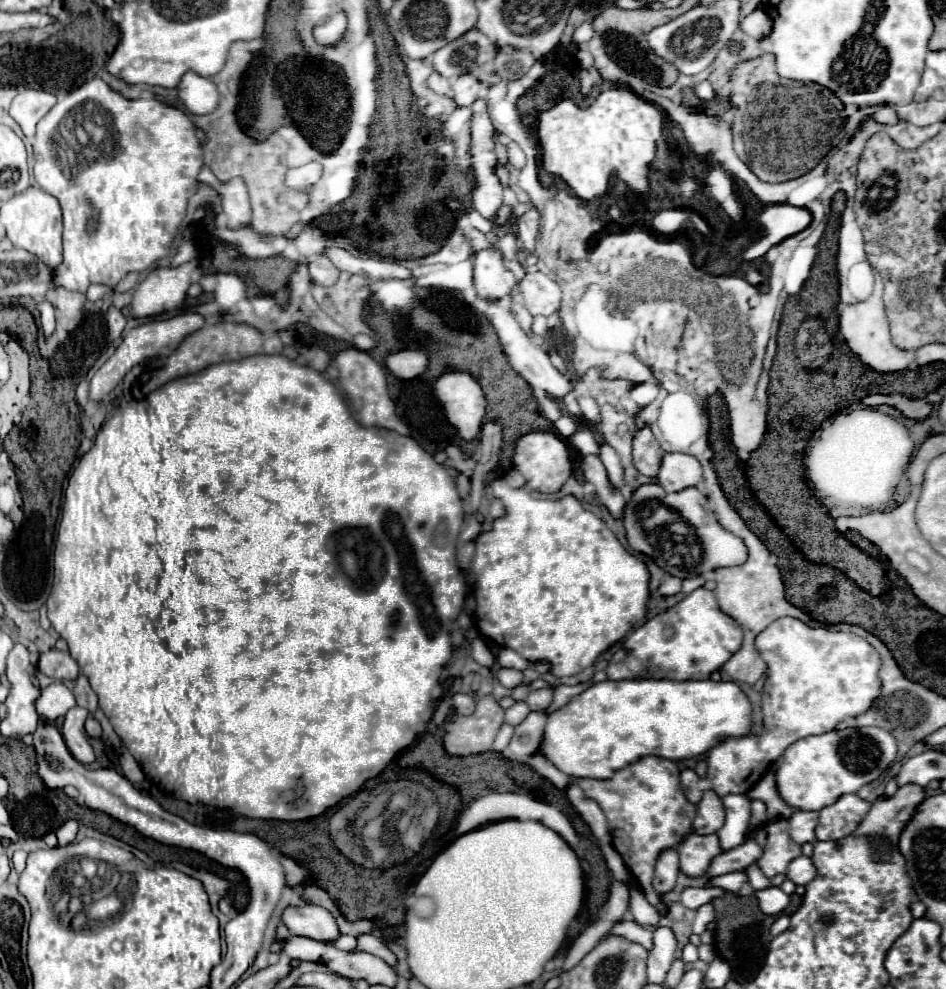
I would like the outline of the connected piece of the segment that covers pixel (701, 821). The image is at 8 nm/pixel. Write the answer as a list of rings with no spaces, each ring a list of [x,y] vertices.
[[[705,791],[701,803],[697,805],[697,815],[693,827],[697,833],[715,833],[725,823],[725,807],[715,791]]]

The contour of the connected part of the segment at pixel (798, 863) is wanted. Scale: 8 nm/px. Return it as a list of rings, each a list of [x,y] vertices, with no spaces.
[[[805,855],[791,861],[791,865],[787,869],[787,879],[791,879],[795,885],[807,885],[815,875],[817,875],[817,869],[815,869],[813,861]]]

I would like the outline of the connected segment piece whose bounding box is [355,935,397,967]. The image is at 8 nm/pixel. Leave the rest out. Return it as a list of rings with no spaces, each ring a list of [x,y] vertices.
[[[359,935],[357,939],[359,939],[359,943],[357,943],[355,951],[367,951],[367,953],[373,953],[373,955],[381,957],[389,967],[395,967],[395,965],[397,965],[395,953],[389,951],[389,947],[383,945],[377,937],[373,937],[373,935]]]

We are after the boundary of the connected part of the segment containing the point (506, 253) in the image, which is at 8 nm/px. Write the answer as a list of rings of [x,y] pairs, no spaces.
[[[505,235],[505,237],[501,237],[499,241],[495,241],[493,245],[495,245],[495,249],[497,249],[505,259],[513,259],[513,257],[515,257],[515,239],[513,239],[513,237]]]

